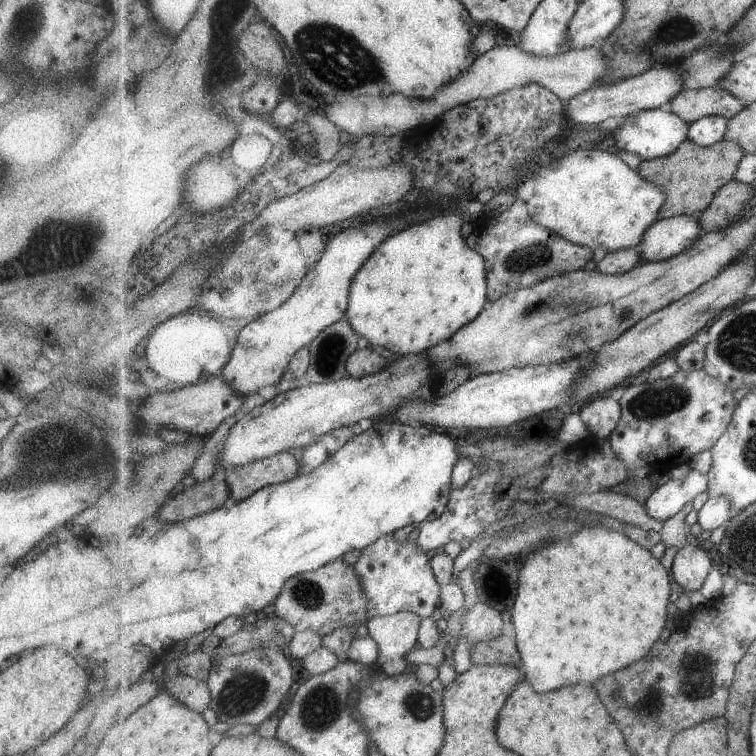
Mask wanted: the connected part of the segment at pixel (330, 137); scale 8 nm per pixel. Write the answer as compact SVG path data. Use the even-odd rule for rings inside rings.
M314 111L306 115L307 127L311 129L323 161L332 161L337 152L341 150L341 129L329 120L325 114L317 114Z

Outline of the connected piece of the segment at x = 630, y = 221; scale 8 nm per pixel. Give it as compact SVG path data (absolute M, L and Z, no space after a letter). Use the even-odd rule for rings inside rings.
M592 146L578 148L562 157L556 155L555 164L551 162L539 172L531 172L527 176L527 182L517 190L517 198L527 203L533 221L575 244L601 248L607 253L636 247L648 228L659 219L660 210L667 200L667 193L661 187L642 177L638 170L629 168L617 153Z

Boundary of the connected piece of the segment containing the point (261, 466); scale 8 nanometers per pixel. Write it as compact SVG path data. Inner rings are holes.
M281 451L244 465L225 468L225 480L232 498L239 502L268 485L293 480L300 474L299 460L291 452Z

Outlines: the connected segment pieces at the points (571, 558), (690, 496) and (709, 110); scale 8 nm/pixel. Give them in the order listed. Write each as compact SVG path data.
M585 525L568 539L559 539L537 548L523 562L519 576L519 596L515 599L512 624L522 654L527 680L539 692L551 692L559 686L587 682L593 684L601 676L627 669L649 656L659 642L669 619L671 572L649 549L643 548L629 535L605 525Z
M692 470L683 480L670 479L655 489L646 500L647 512L665 522L683 508L689 508L693 499L708 490L708 474Z
M719 87L684 88L671 101L670 106L675 114L689 124L711 115L721 115L730 119L745 107L744 102L738 97Z

